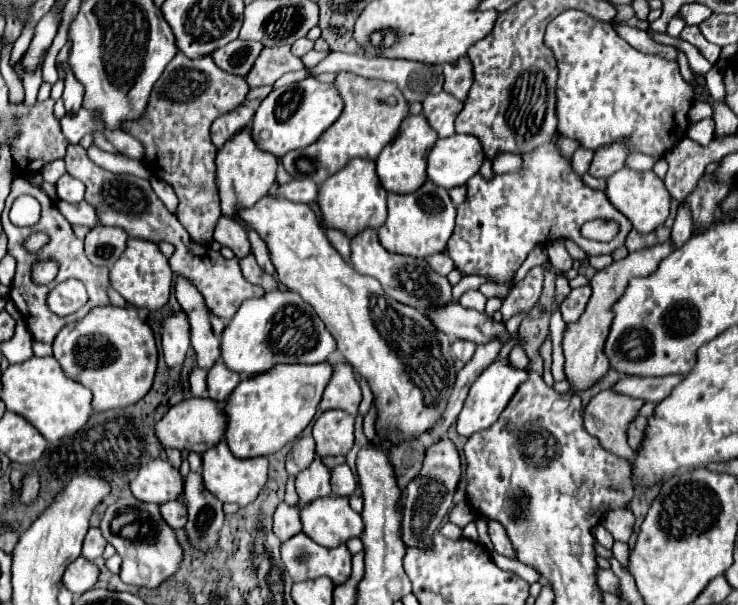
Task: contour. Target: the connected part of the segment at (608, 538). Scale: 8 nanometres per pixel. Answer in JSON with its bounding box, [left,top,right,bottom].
[593,524,613,550]

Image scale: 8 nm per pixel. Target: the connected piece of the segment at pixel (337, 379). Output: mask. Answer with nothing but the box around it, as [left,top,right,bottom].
[319,364,361,414]

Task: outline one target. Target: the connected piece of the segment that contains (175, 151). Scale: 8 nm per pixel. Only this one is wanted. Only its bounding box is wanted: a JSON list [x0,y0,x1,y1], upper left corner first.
[123,52,249,246]

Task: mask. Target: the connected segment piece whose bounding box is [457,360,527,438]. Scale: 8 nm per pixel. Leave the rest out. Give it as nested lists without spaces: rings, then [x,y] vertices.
[[[497,360],[495,364],[487,366],[481,376],[473,382],[469,394],[467,394],[467,400],[465,400],[465,406],[463,410],[459,412],[457,416],[457,432],[465,438],[473,436],[475,432],[481,432],[481,430],[487,430],[497,418],[499,414],[503,412],[503,408],[507,406],[507,400],[511,400],[511,396],[515,394],[515,388],[519,388],[519,384],[527,380],[527,370],[517,370],[513,368],[511,364],[507,364],[505,360]]]

